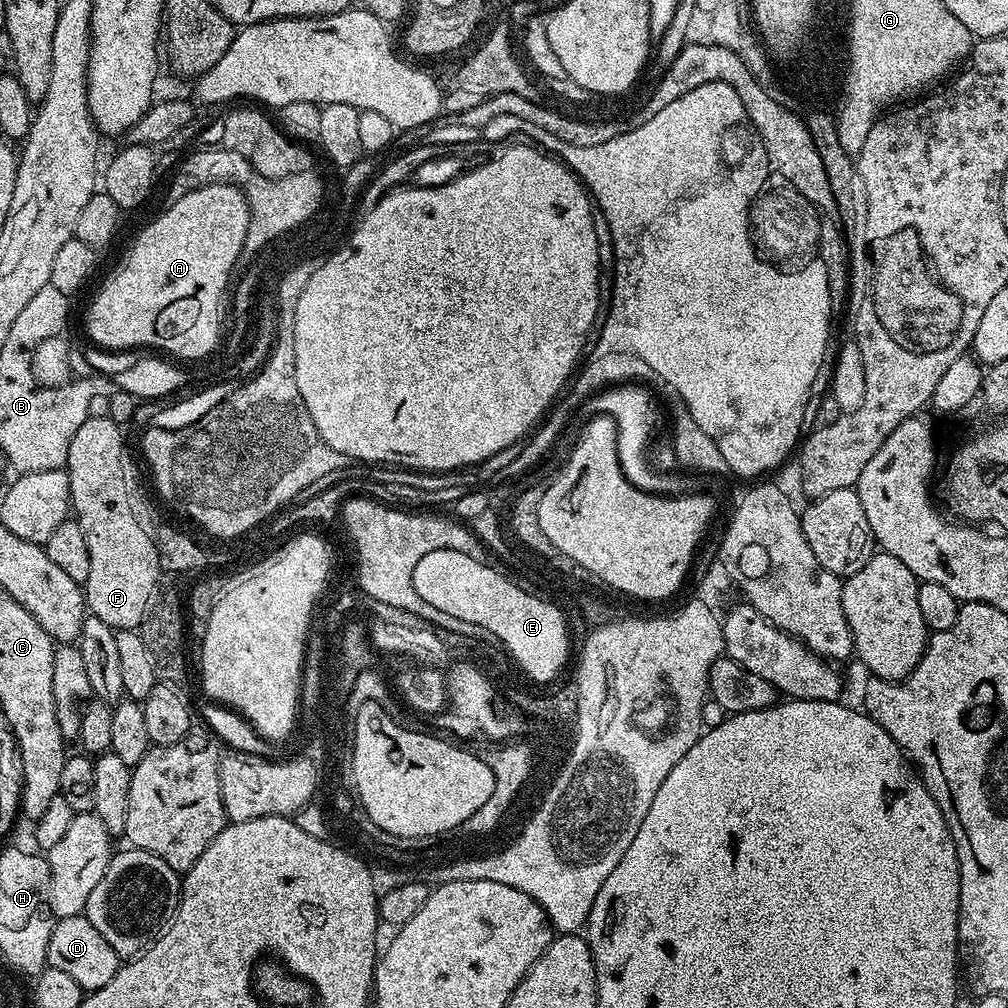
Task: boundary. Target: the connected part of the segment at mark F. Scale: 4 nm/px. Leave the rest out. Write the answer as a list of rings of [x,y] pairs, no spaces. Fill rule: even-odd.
[[[109,416],[88,417],[70,441],[66,471],[71,511],[86,534],[90,550],[90,578],[86,608],[115,630],[136,630],[144,623],[156,595],[156,556],[145,531],[133,519],[126,502],[126,457],[121,425]]]

